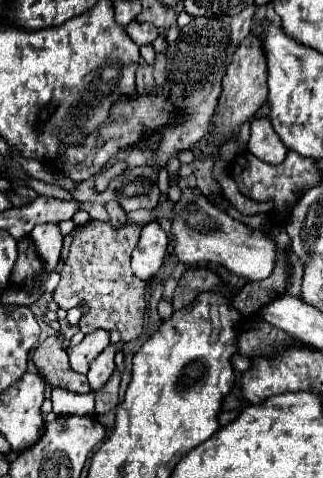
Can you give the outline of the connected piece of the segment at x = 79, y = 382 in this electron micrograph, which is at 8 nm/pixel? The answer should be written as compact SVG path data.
M54 333L46 341L42 341L32 355L36 369L44 377L50 377L50 383L54 387L62 387L72 393L88 393L90 385L86 375L80 375L70 369L68 353L62 347L62 343L64 343L62 333Z

